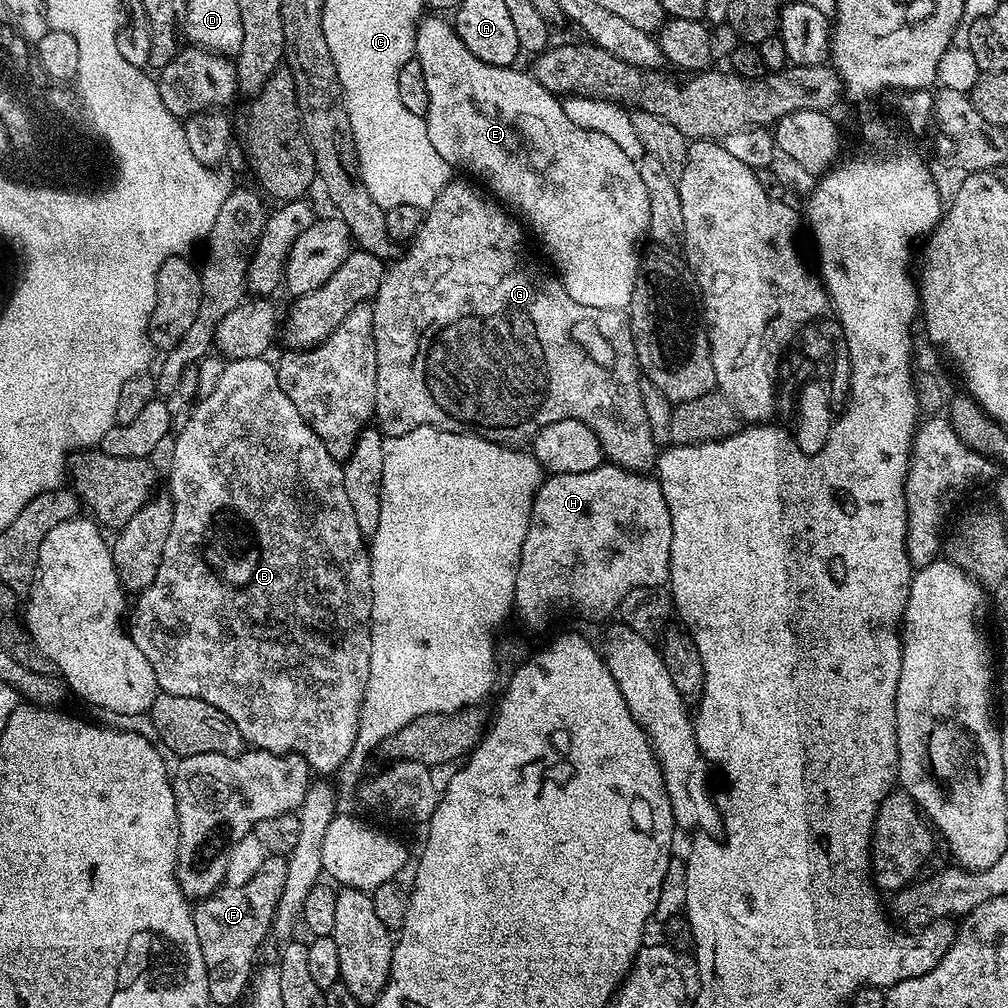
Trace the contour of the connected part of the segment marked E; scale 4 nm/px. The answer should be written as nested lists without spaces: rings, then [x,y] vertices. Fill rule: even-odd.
[[[425,15],[417,23],[414,56],[415,59],[420,61],[422,74],[426,78],[428,111],[424,116],[424,121],[428,127],[430,142],[434,142],[434,150],[438,150],[438,154],[442,154],[442,158],[446,163],[452,165],[453,169],[460,171],[461,168],[462,171],[469,172],[469,174],[464,173],[469,177],[477,176],[477,178],[472,178],[479,181],[481,185],[488,184],[489,189],[487,188],[487,191],[501,205],[507,206],[513,213],[521,212],[528,219],[529,225],[527,224],[527,227],[530,229],[530,232],[530,227],[532,227],[532,232],[540,239],[541,246],[548,251],[548,256],[552,259],[553,264],[551,264],[551,267],[558,273],[558,279],[563,284],[566,294],[570,294],[570,298],[574,298],[574,302],[578,302],[582,306],[627,309],[628,304],[632,301],[638,271],[636,239],[648,232],[648,223],[650,222],[650,198],[646,194],[646,186],[642,182],[642,174],[640,173],[637,161],[631,160],[626,154],[626,150],[622,150],[622,146],[618,146],[618,142],[613,142],[611,138],[606,138],[606,134],[598,134],[594,130],[586,130],[585,128],[574,126],[574,122],[570,122],[570,118],[566,118],[566,110],[563,103],[553,96],[551,92],[547,92],[532,77],[531,71],[524,70],[524,72],[519,72],[519,67],[516,66],[509,66],[507,68],[490,66],[486,62],[482,62],[482,58],[474,58],[474,54],[470,54],[470,50],[466,50],[466,46],[462,42],[460,35],[456,32],[455,27],[449,21],[447,24],[440,17],[443,15],[428,15]]]

